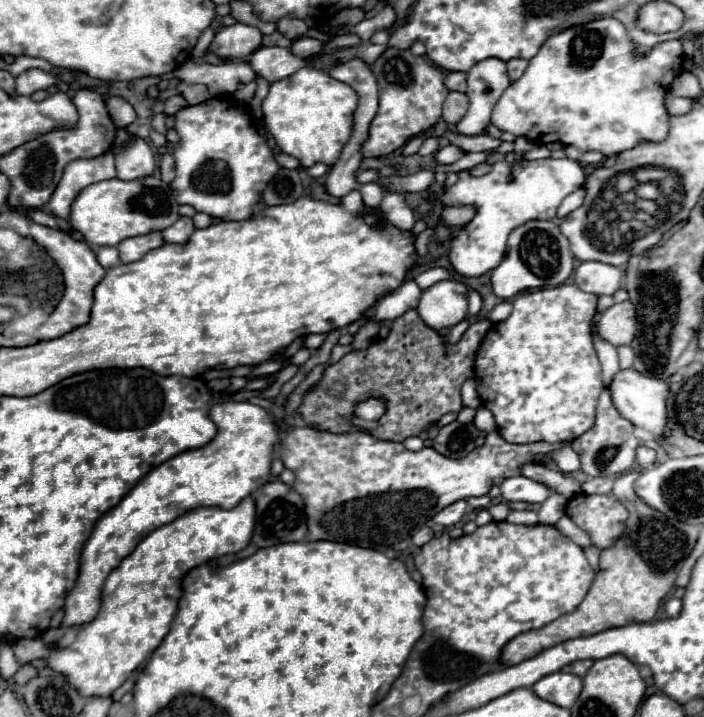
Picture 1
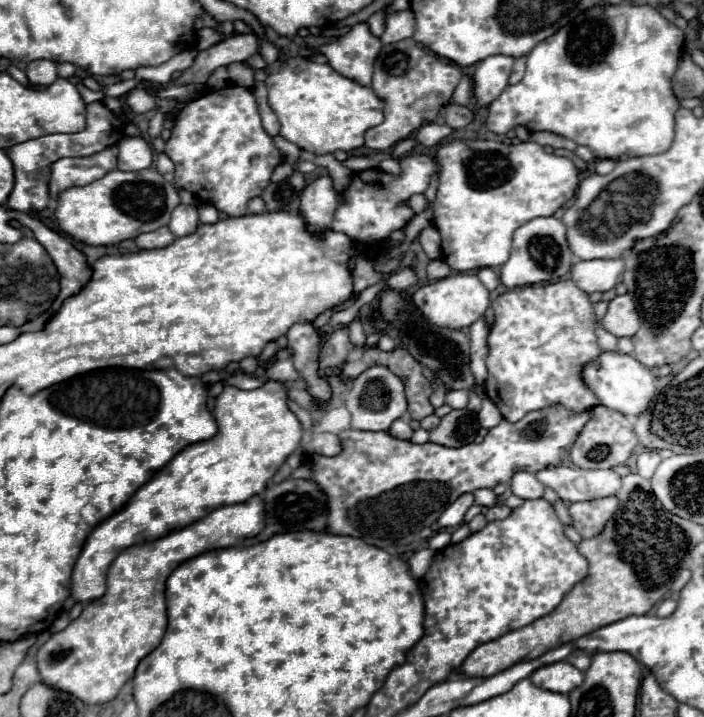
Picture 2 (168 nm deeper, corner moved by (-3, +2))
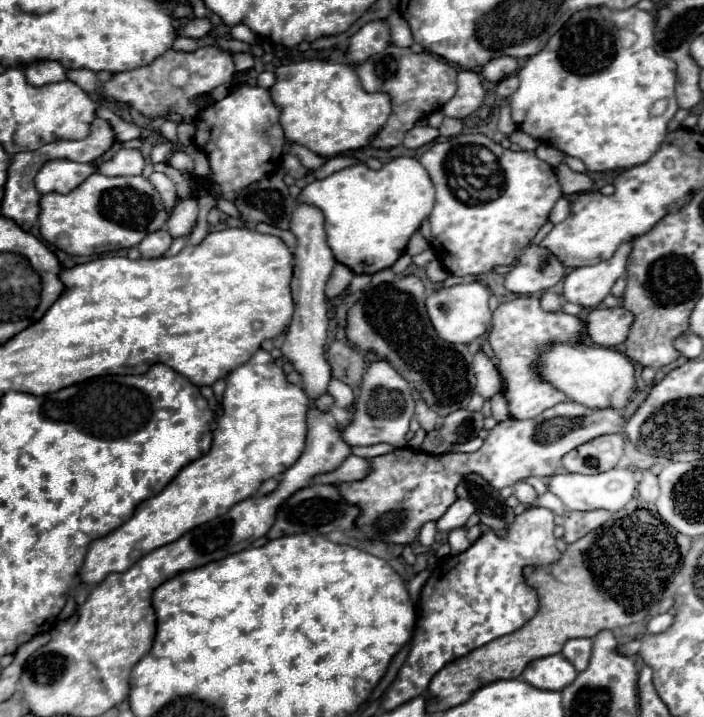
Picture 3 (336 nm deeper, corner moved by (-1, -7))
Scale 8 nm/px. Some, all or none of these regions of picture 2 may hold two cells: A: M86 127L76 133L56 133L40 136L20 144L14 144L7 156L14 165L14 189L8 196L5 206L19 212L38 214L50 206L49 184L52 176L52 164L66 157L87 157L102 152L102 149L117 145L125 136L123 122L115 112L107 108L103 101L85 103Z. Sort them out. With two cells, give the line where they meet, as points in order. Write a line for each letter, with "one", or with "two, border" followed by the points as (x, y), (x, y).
A: one

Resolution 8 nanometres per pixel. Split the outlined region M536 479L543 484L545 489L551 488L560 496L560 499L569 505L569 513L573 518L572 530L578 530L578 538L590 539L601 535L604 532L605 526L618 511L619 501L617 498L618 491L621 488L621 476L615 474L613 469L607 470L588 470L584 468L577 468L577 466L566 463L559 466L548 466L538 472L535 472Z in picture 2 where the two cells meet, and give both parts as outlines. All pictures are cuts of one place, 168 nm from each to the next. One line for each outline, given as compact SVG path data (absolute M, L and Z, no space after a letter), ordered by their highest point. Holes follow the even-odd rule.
M566 463L559 466L548 466L535 472L536 479L545 489L551 488L567 505L586 500L595 500L610 495L618 495L621 488L621 476L615 474L613 469L588 470Z
M617 495L570 504L569 513L573 518L572 530L578 530L580 539L595 538L604 532L606 524L615 516L618 507Z

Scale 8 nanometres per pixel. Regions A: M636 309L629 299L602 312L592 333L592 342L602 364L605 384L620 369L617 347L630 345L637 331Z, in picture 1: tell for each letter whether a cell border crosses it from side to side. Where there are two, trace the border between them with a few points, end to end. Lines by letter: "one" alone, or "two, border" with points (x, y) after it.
A: two, border (594, 331), (605, 339), (616, 347)

